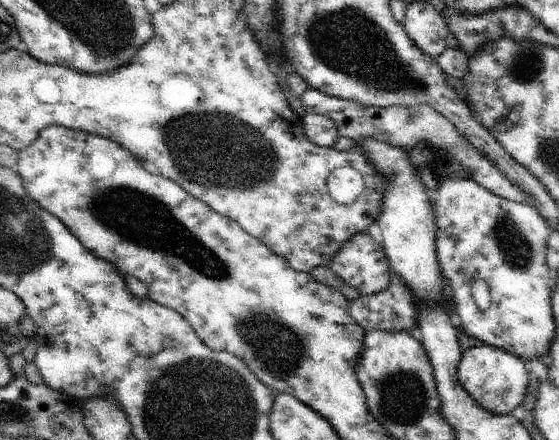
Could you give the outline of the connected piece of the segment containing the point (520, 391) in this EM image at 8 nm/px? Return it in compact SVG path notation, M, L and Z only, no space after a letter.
M483 345L472 347L462 352L461 360L458 364L459 384L467 390L467 394L487 412L495 416L505 416L512 414L519 405L523 404L527 387L532 375L529 373L528 364L502 348Z

